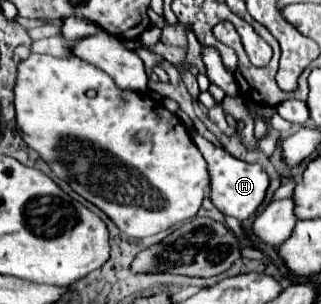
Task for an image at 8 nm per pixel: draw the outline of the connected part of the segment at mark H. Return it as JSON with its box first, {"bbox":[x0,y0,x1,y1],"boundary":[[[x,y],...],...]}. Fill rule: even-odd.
{"bbox":[193,135,269,221],"boundary":[[[195,135],[193,141],[197,143],[199,151],[203,153],[205,161],[209,165],[209,175],[211,175],[211,191],[209,191],[209,197],[211,197],[213,205],[223,215],[231,215],[237,221],[245,221],[245,219],[253,217],[255,211],[259,209],[259,205],[263,203],[265,195],[267,195],[269,175],[265,173],[265,169],[261,165],[251,165],[251,163],[245,163],[245,161],[235,159],[225,149],[215,147],[207,139],[203,139],[201,135]]]}

